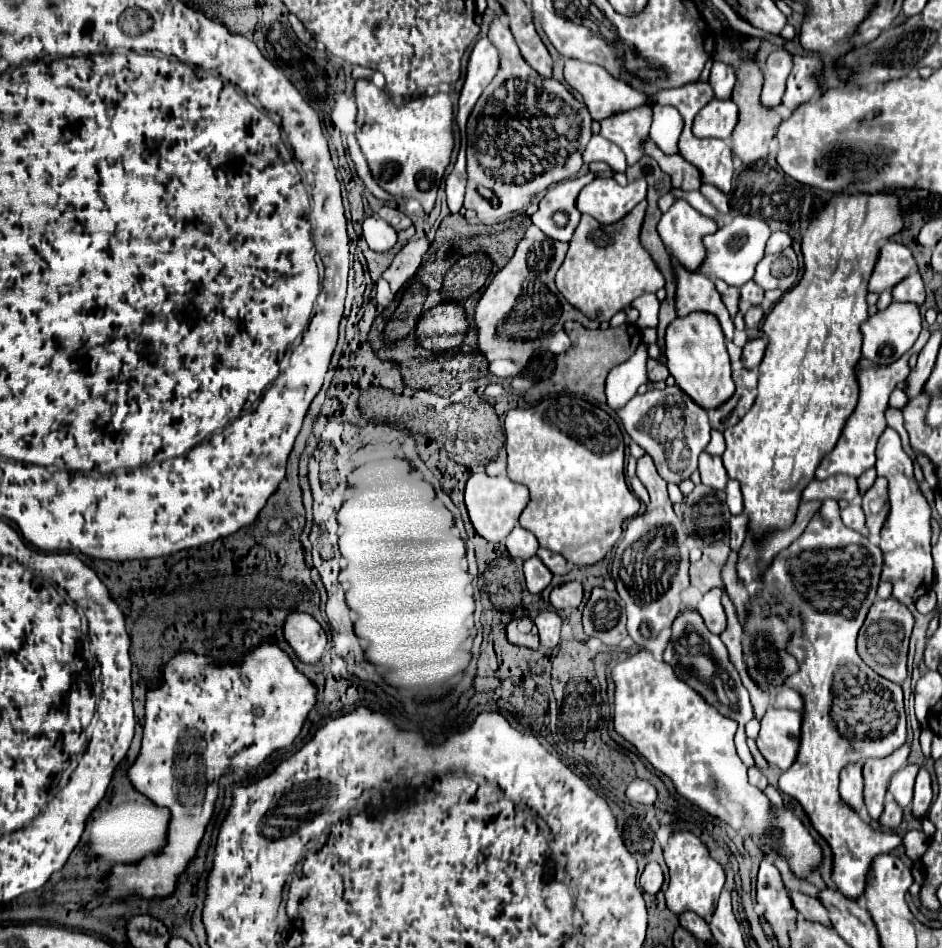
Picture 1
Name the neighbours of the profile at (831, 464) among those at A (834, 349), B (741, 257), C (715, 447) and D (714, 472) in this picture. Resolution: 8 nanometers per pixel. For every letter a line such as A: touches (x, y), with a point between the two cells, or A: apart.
A: touches (847, 419)
B: apart
C: apart
D: apart

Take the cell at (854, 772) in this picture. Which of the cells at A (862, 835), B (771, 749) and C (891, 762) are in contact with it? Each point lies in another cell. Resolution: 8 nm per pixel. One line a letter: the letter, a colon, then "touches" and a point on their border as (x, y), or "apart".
A: touches (839, 783)
B: apart
C: touches (863, 782)

